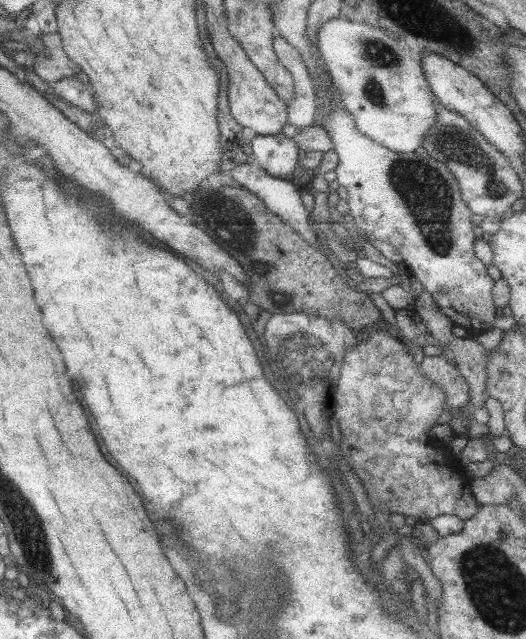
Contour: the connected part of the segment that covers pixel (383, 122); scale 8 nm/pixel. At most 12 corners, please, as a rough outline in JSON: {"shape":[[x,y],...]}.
{"shape":[[344,16],[316,48],[355,126],[413,152],[437,103],[412,52]]}

